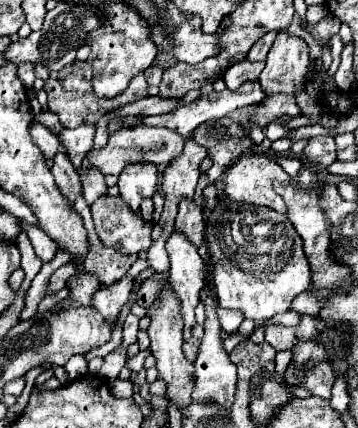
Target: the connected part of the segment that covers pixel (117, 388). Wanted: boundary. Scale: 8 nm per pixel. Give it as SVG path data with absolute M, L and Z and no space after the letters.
M117 378L110 384L111 392L113 392L115 396L119 396L119 398L131 398L131 396L135 394L133 384L131 384L131 381L129 380L121 380Z

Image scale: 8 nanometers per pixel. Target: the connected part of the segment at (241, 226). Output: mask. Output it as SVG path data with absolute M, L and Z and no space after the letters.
M221 198L205 220L205 238L221 308L239 310L257 324L269 322L275 314L287 312L297 294L311 288L311 270L303 254L303 242L289 218L271 208Z

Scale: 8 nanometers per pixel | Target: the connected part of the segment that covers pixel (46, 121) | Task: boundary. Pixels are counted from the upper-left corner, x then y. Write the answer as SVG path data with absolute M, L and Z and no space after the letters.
M49 110L36 115L34 120L50 129L50 131L56 135L59 134L63 128L63 125L60 123L58 116Z

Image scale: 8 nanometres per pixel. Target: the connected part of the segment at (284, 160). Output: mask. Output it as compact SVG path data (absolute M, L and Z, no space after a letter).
M273 156L275 158L275 162L289 174L289 176L297 176L299 174L299 170L301 170L301 160L297 160L297 158L291 158L291 156Z

